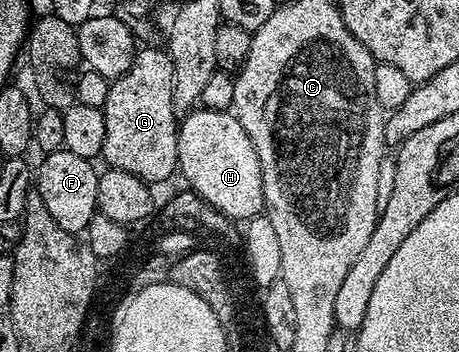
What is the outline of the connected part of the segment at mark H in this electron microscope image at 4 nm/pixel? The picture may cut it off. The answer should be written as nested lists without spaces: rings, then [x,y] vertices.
[[[194,109],[180,119],[177,128],[177,165],[194,191],[200,194],[219,213],[232,220],[248,220],[256,218],[265,210],[263,196],[263,176],[259,168],[259,156],[255,152],[255,144],[251,144],[251,136],[243,132],[243,124],[229,110]]]

